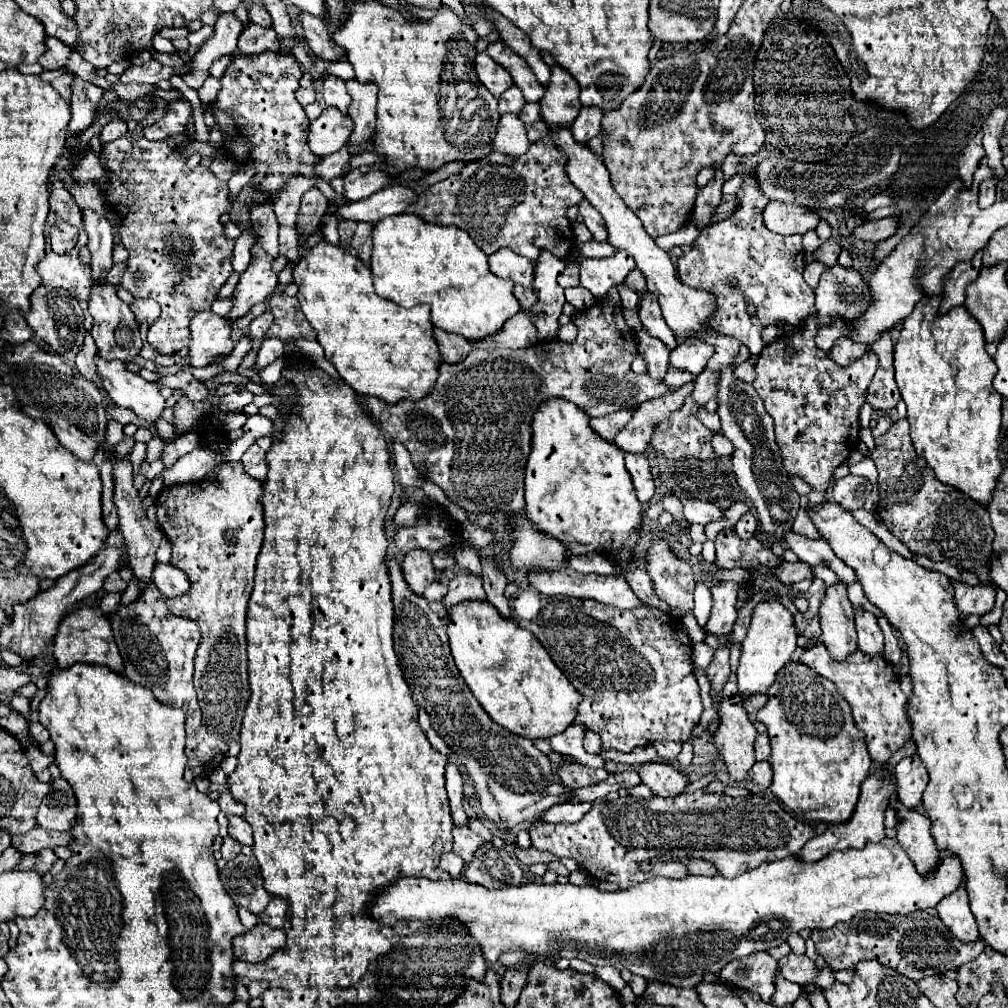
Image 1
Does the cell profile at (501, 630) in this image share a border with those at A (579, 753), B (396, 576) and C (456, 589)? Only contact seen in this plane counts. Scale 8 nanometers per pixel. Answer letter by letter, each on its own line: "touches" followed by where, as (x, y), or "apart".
A: touches (560, 733)
B: touches (474, 695)
C: touches (465, 601)

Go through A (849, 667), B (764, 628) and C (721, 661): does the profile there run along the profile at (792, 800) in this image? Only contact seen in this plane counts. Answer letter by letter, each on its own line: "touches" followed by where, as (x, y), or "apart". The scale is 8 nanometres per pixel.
A: touches (848, 704)
B: touches (775, 677)
C: apart

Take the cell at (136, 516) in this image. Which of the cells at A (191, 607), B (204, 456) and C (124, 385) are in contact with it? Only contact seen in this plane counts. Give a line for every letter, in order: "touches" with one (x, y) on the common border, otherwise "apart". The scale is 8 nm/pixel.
A: touches (160, 528)
B: apart
C: apart

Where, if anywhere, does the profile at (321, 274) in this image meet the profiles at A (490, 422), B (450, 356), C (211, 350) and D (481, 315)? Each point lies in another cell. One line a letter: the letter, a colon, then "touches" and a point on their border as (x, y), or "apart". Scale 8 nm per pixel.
A: touches (405, 398)
B: touches (436, 344)
C: apart
D: touches (397, 302)

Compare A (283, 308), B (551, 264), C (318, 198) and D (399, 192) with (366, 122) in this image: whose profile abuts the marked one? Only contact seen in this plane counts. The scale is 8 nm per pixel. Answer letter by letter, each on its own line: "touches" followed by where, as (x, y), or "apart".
A: apart
B: apart
C: apart
D: apart

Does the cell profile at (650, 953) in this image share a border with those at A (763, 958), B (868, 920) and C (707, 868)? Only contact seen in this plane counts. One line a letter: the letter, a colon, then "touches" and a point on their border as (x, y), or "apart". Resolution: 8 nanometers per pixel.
A: touches (739, 958)
B: touches (868, 911)
C: touches (702, 875)

